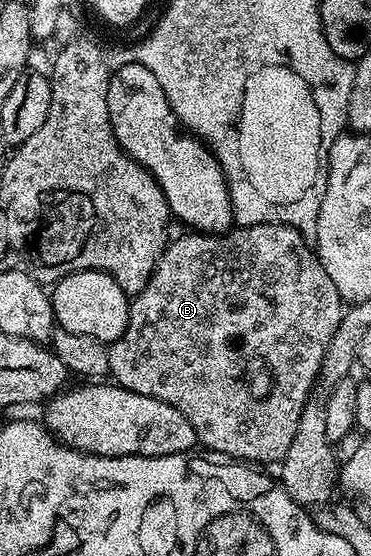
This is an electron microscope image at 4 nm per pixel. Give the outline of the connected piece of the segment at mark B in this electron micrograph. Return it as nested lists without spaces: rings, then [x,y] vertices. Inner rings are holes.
[[[243,225],[230,228],[228,233],[220,235],[185,231],[182,237],[174,236],[166,245],[147,287],[143,287],[143,291],[139,291],[130,300],[127,327],[119,340],[108,346],[108,376],[127,391],[135,391],[163,403],[171,403],[171,407],[180,411],[183,419],[187,419],[187,423],[195,427],[198,442],[202,446],[205,444],[210,449],[210,454],[236,459],[241,463],[273,460],[281,463],[295,437],[300,413],[313,392],[314,385],[318,383],[320,365],[327,354],[328,344],[339,327],[342,314],[343,302],[339,291],[335,291],[335,283],[331,283],[331,275],[327,275],[323,263],[317,258],[314,246],[292,225]]]

